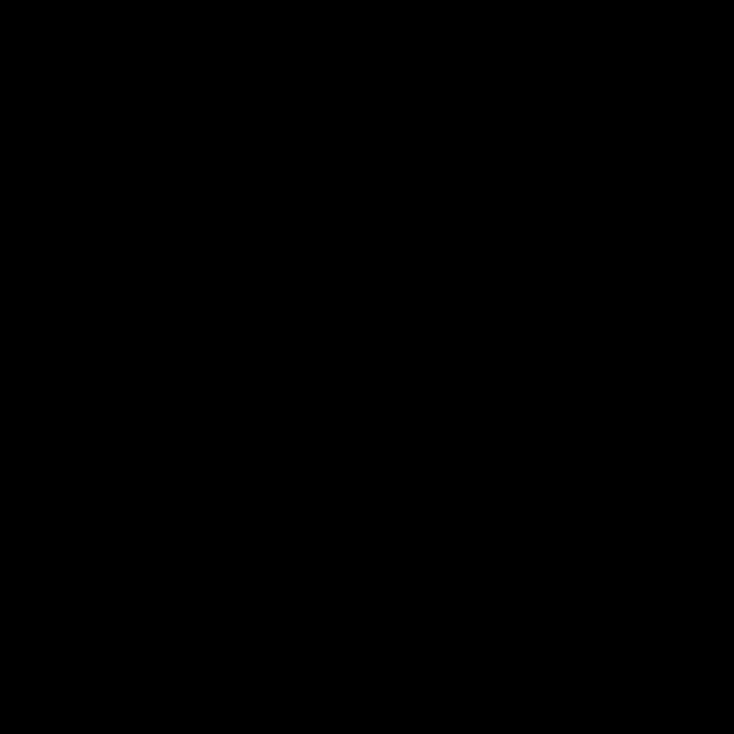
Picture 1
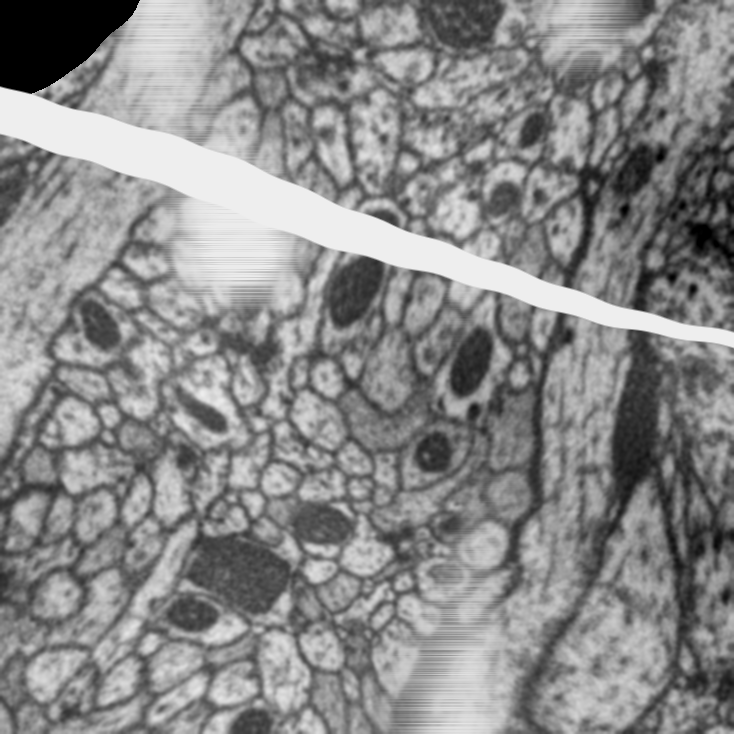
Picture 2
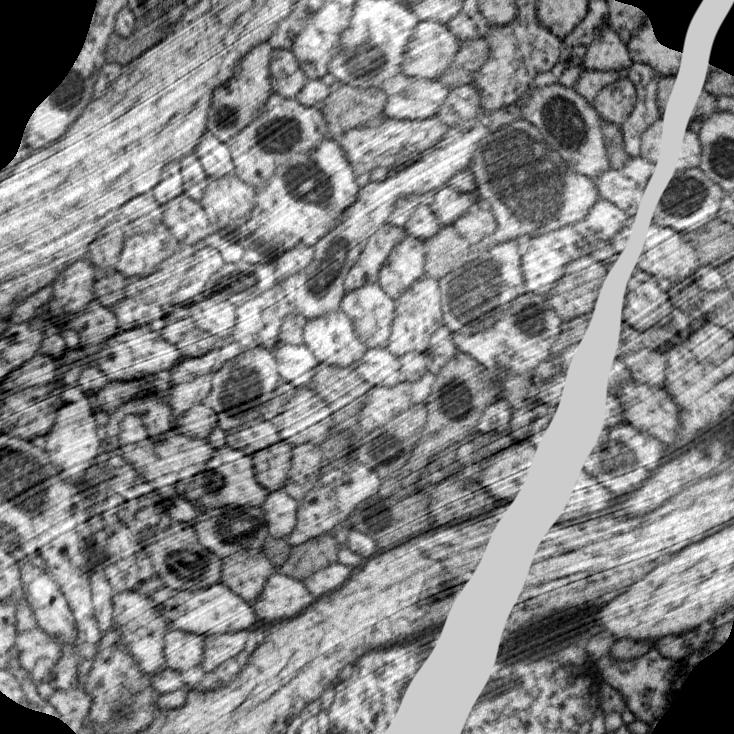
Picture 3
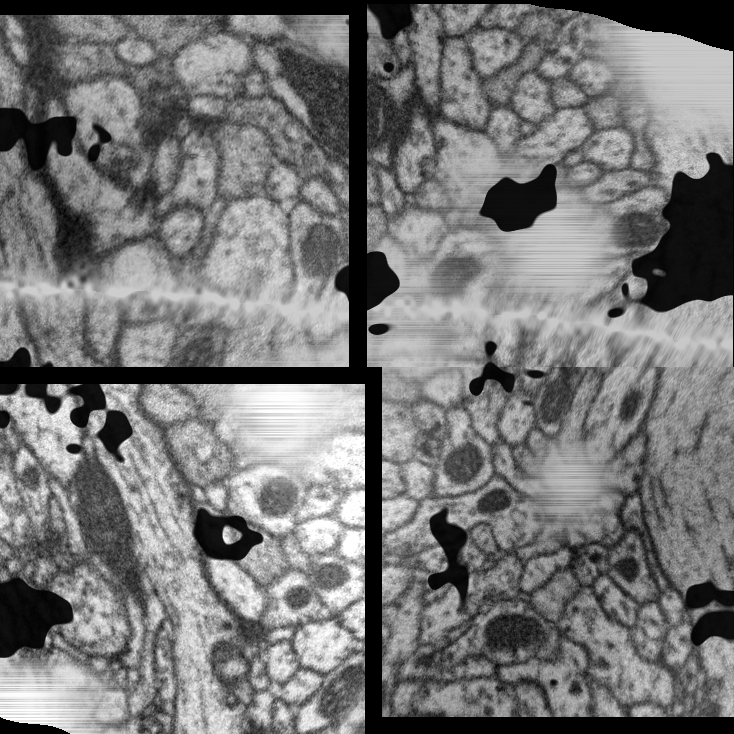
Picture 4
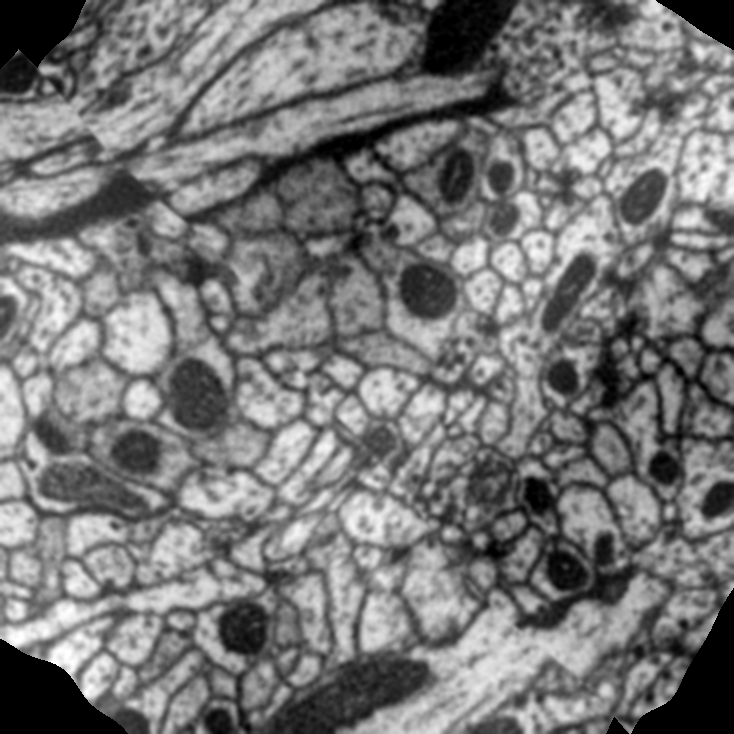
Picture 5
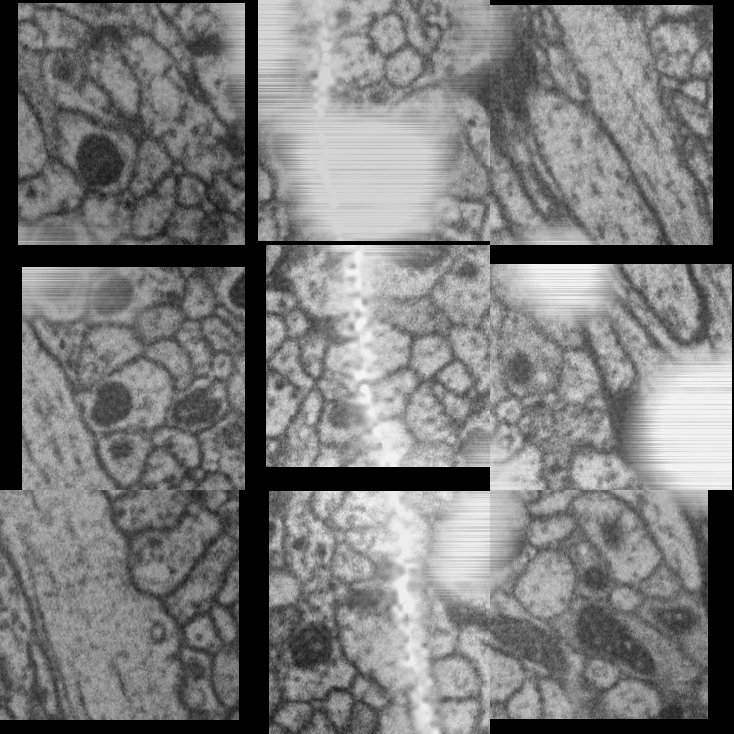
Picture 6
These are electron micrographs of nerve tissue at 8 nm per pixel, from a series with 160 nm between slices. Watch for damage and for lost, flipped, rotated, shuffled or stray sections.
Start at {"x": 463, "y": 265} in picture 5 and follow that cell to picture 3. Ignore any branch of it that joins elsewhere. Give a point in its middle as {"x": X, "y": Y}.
{"x": 281, "y": 508}

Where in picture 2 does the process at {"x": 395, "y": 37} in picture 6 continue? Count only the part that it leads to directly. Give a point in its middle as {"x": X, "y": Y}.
{"x": 603, "y": 92}

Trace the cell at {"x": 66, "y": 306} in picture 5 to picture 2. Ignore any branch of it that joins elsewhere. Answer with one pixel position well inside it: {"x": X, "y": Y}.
{"x": 353, "y": 620}

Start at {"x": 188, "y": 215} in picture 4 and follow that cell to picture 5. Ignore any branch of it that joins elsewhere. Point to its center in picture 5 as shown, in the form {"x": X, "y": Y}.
{"x": 80, "y": 340}

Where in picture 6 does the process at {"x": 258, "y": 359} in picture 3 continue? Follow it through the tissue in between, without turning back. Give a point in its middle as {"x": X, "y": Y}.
{"x": 322, "y": 296}

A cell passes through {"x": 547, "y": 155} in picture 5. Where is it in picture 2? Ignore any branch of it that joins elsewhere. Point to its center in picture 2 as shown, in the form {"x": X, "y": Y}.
{"x": 607, "y": 126}

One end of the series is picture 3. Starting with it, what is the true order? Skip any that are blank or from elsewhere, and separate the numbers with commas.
3, 2, 4, 6, 5

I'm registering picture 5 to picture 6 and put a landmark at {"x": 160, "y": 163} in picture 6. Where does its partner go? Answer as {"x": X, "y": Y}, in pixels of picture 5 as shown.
{"x": 681, "y": 344}

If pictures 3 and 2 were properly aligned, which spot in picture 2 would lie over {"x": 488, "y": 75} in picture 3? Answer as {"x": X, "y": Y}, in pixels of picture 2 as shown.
{"x": 131, "y": 557}

